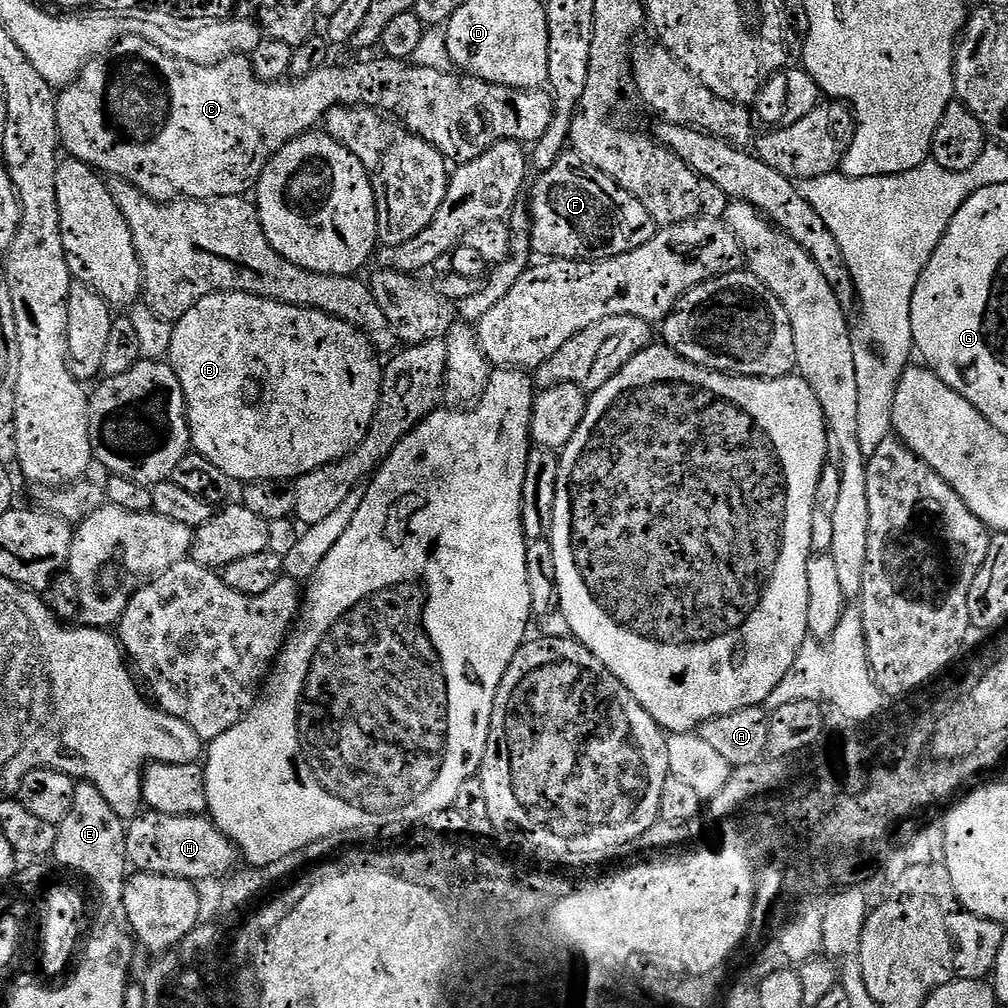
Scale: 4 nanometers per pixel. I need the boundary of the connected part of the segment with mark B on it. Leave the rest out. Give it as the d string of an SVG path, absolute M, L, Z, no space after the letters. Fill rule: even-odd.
M215 292L202 298L180 320L175 321L173 338L166 357L174 374L178 374L178 382L182 382L184 404L188 408L188 429L192 435L192 448L205 456L222 474L226 474L234 482L251 482L254 480L295 481L310 474L310 470L318 470L322 466L332 464L344 456L349 456L368 436L372 419L378 410L380 391L384 381L384 370L378 353L371 342L354 326L342 322L333 316L327 316L313 308L299 308L282 302L267 300L264 296L252 296L248 292Z

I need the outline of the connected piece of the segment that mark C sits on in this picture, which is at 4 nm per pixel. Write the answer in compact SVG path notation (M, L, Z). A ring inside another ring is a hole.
M123 36L115 44L110 45L107 52L101 52L99 56L90 60L88 65L80 71L80 75L59 93L56 101L56 117L58 118L60 143L63 151L71 159L89 164L97 173L108 178L125 180L126 183L133 184L135 188L142 190L142 194L150 197L151 200L171 202L181 198L185 200L213 200L223 196L244 196L251 193L259 184L264 167L274 159L278 150L282 150L282 146L286 146L294 138L303 136L305 132L313 131L331 108L341 106L375 108L377 112L385 113L403 124L409 132L415 134L417 141L423 142L425 140L426 143L433 144L446 159L456 160L455 162L478 158L486 149L494 147L500 140L535 142L538 138L542 138L542 134L546 134L546 130L550 126L552 97L547 91L507 88L501 84L491 84L485 80L479 80L477 76L457 74L455 71L426 70L408 60L381 59L372 60L369 64L352 64L349 68L325 66L304 79L289 79L287 82L268 84L256 77L252 69L252 61L248 56L231 56L216 64L192 64L188 60L183 60L181 56L171 56L141 36Z

